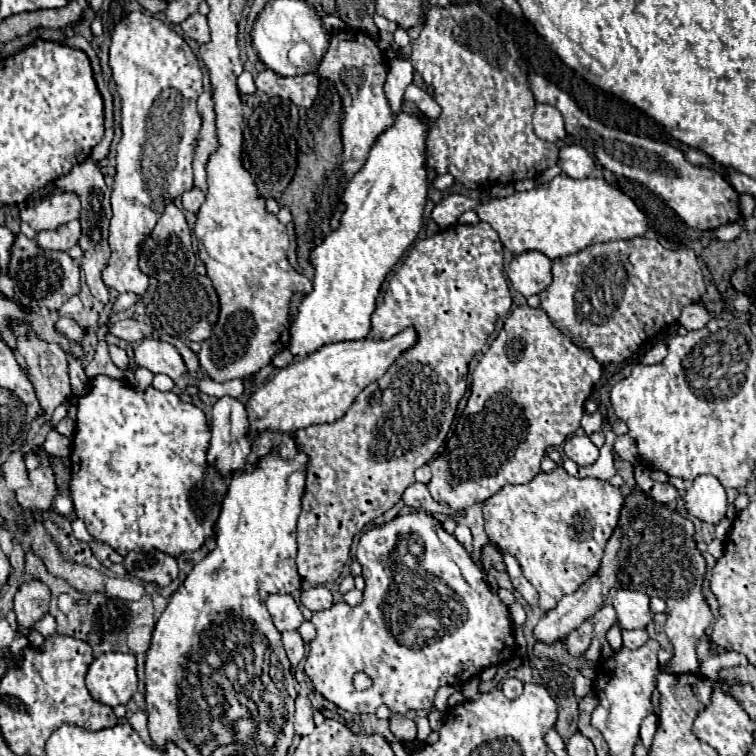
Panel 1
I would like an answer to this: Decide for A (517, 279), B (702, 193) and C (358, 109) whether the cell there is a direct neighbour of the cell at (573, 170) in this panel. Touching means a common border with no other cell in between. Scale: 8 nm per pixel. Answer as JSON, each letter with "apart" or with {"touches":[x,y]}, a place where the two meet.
{"A":"apart","B":{"touches":[591,154]},"C":"apart"}

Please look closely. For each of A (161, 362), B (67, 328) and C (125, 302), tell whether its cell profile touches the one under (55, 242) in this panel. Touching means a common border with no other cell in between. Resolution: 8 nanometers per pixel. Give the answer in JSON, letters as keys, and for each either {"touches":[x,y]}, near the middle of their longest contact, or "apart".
{"A":"apart","B":"apart","C":"apart"}

